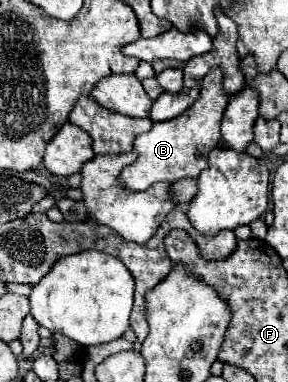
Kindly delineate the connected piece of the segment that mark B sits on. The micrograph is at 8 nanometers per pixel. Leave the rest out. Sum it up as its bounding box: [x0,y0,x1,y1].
[119,69,229,191]

